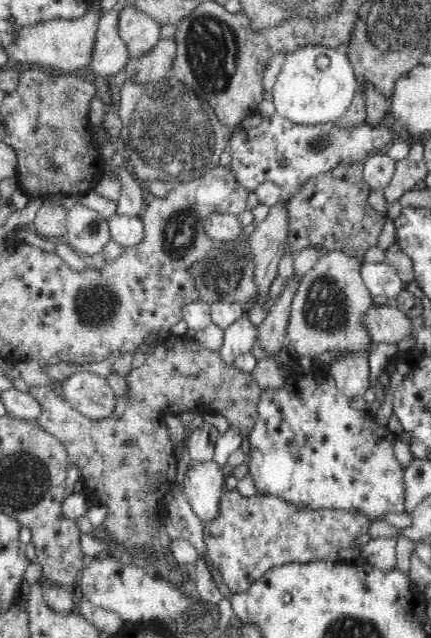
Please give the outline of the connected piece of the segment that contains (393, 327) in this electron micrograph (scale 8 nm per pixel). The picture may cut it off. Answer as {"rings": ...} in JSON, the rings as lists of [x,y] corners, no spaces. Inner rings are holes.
{"rings":[[[394,304],[387,306],[373,306],[367,313],[366,327],[370,329],[370,337],[374,343],[397,344],[405,337],[411,337],[413,323],[405,313]]]}

